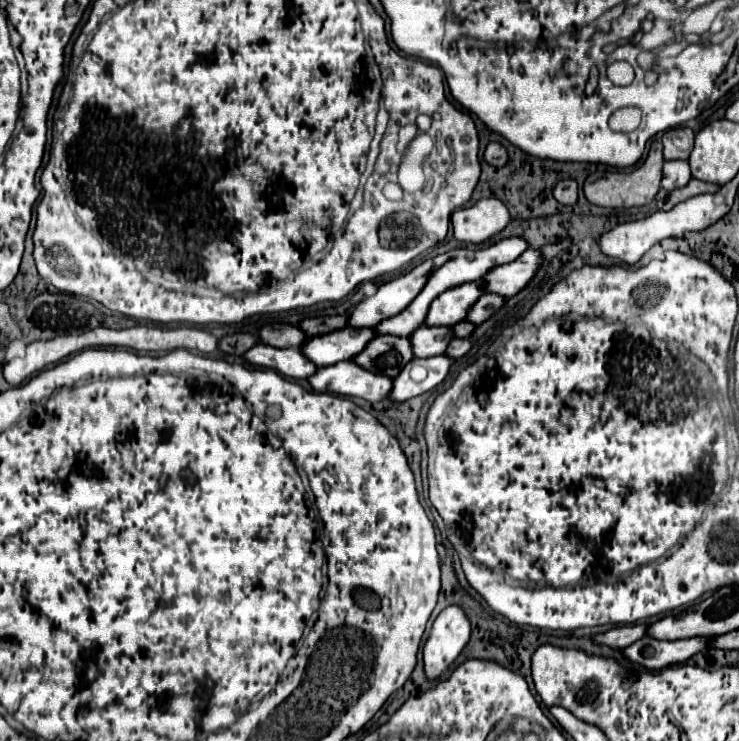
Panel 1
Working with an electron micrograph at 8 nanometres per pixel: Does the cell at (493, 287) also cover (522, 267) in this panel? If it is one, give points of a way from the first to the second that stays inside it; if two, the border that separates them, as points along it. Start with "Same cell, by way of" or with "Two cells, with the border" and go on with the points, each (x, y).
Same cell, by way of (493, 282)

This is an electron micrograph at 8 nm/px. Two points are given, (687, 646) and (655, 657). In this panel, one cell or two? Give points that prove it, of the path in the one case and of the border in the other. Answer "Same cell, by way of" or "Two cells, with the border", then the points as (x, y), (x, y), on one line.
Same cell, by way of (672, 653)

